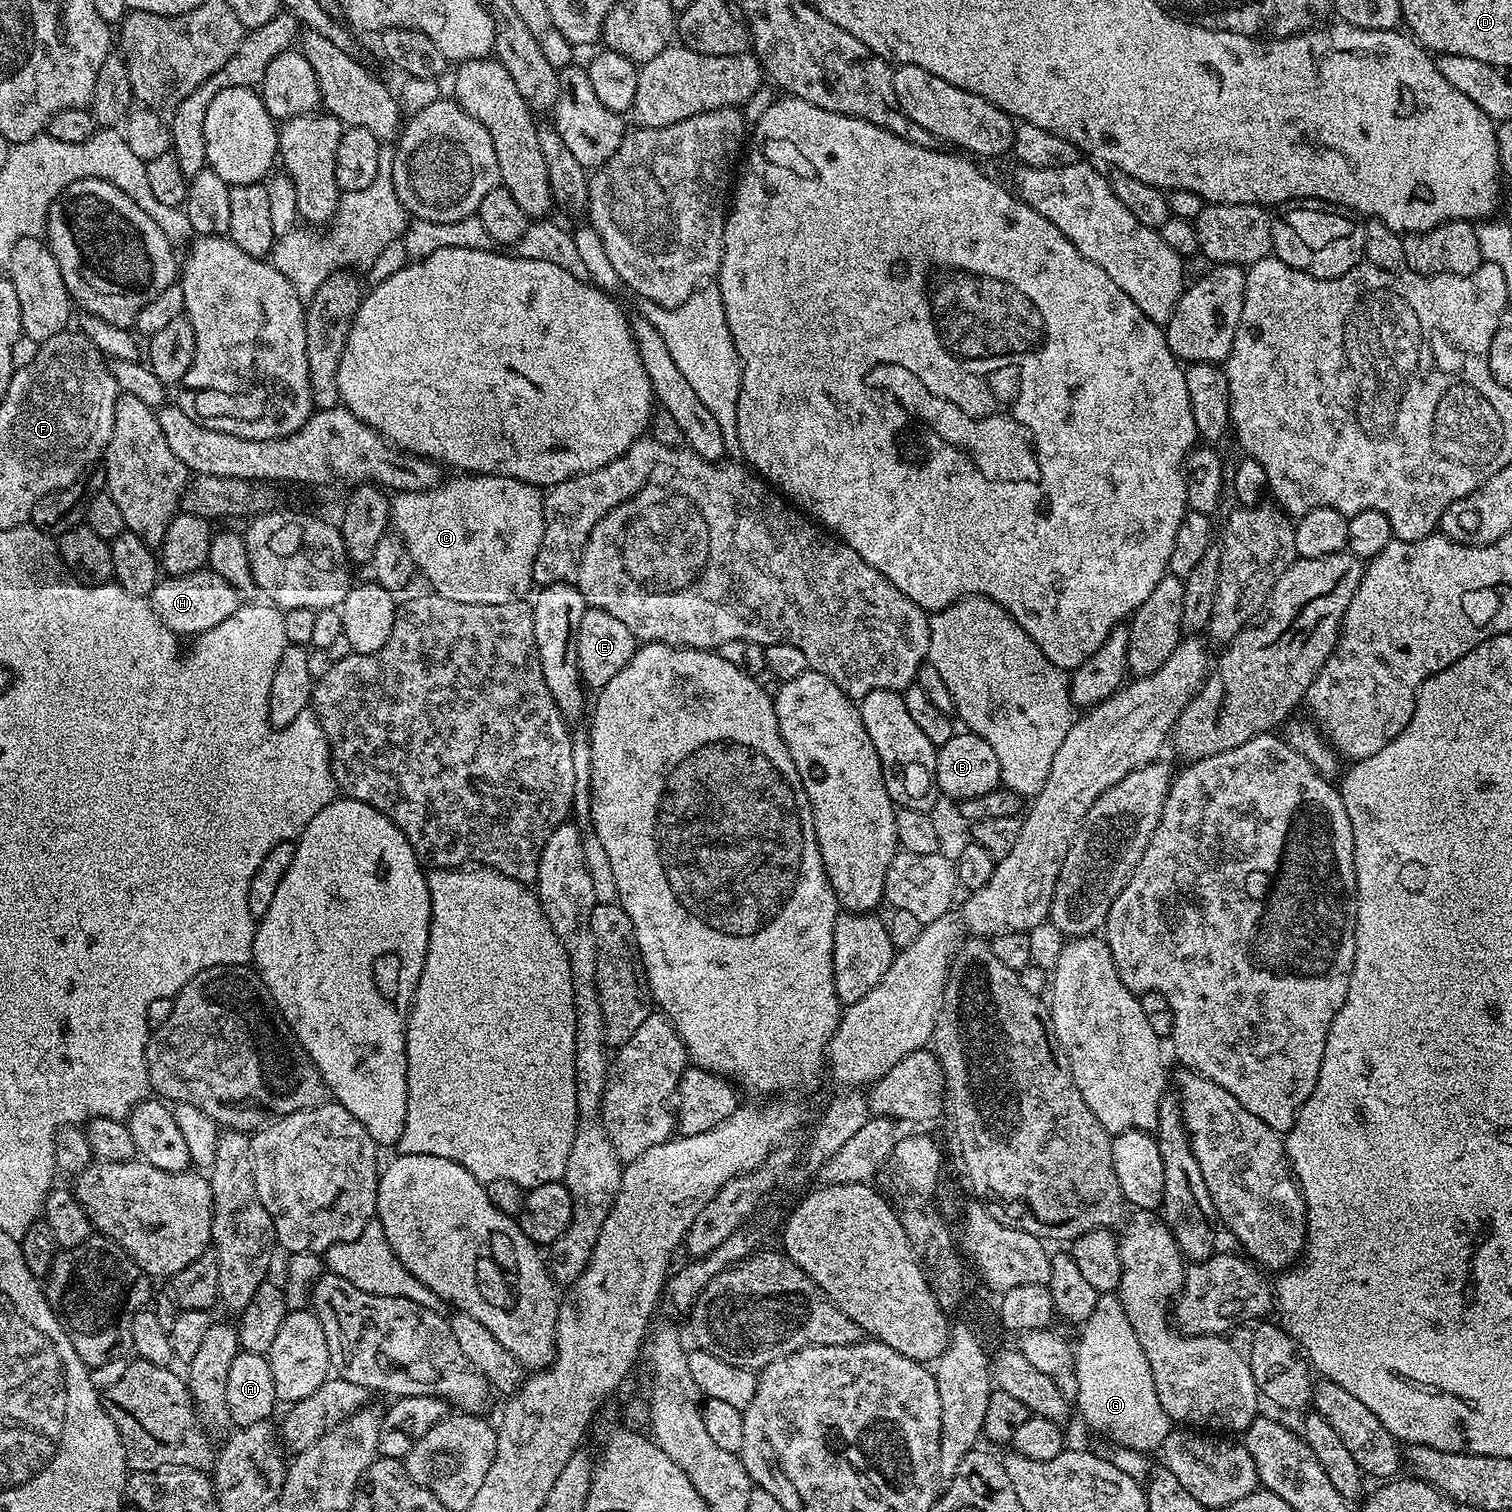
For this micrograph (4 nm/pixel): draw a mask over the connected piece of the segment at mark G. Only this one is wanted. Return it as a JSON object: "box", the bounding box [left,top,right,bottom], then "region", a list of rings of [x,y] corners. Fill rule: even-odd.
{"box":[1074,1294,1174,1454],"region":[[[1100,1294],[1096,1298],[1096,1309],[1090,1318],[1085,1320],[1079,1329],[1080,1341],[1074,1344],[1074,1383],[1077,1386],[1077,1394],[1074,1404],[1080,1407],[1080,1416],[1100,1436],[1109,1436],[1111,1442],[1118,1448],[1129,1448],[1135,1452],[1152,1454],[1161,1447],[1168,1433],[1174,1428],[1174,1422],[1162,1410],[1162,1406],[1156,1401],[1155,1395],[1150,1394],[1150,1377],[1147,1367],[1137,1362],[1138,1352],[1131,1343],[1112,1344],[1112,1312],[1120,1312],[1120,1298],[1116,1294]]]}

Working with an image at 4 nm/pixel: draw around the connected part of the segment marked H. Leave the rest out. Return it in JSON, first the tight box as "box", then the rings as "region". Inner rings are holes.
{"box":[150,570,242,638],"region":[[[211,570],[191,572],[185,576],[165,575],[157,579],[150,599],[160,621],[181,638],[195,638],[206,630],[214,630],[214,626],[226,622],[230,614],[242,607],[241,593],[221,574]]]}

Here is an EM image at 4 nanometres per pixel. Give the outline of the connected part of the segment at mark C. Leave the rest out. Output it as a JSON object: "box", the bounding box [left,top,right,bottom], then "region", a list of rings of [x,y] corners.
{"box":[390,474,545,606],"region":[[[460,474],[457,480],[445,479],[436,488],[425,492],[397,492],[390,500],[390,528],[409,551],[410,558],[415,564],[415,571],[428,579],[433,593],[442,598],[450,598],[450,602],[466,602],[482,606],[498,606],[506,602],[525,599],[533,591],[534,558],[538,558],[538,546],[542,546],[544,533],[544,498],[545,493],[534,484],[521,480],[511,480],[505,476],[482,476],[479,474]]]}

